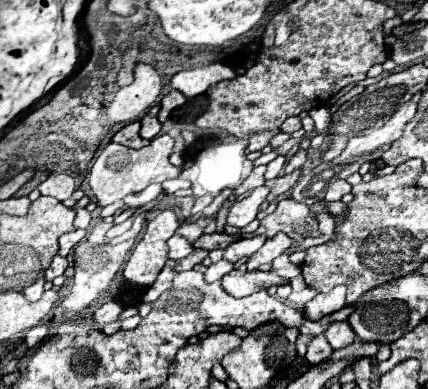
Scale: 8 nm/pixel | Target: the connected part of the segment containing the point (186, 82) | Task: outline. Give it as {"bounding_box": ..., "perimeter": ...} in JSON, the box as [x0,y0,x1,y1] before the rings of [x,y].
{"bounding_box":[171,63,237,99],"perimeter":[[[211,63],[211,65],[205,65],[205,67],[179,71],[171,79],[171,87],[181,91],[185,97],[191,99],[191,97],[203,95],[211,85],[215,85],[219,81],[229,81],[229,79],[235,79],[235,77],[237,77],[237,73],[229,65]]]}

